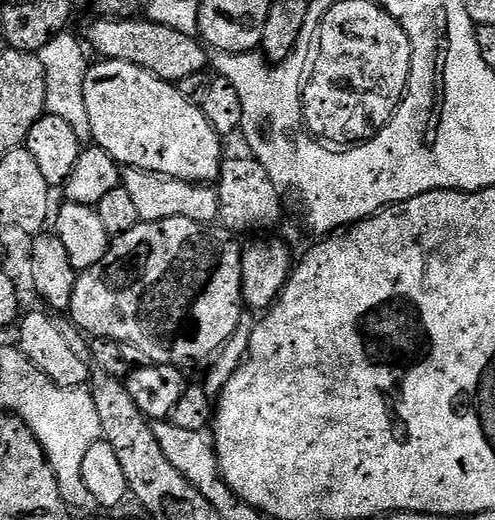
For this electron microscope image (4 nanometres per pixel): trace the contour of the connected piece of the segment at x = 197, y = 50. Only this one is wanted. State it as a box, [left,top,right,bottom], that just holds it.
[85,17,209,83]

